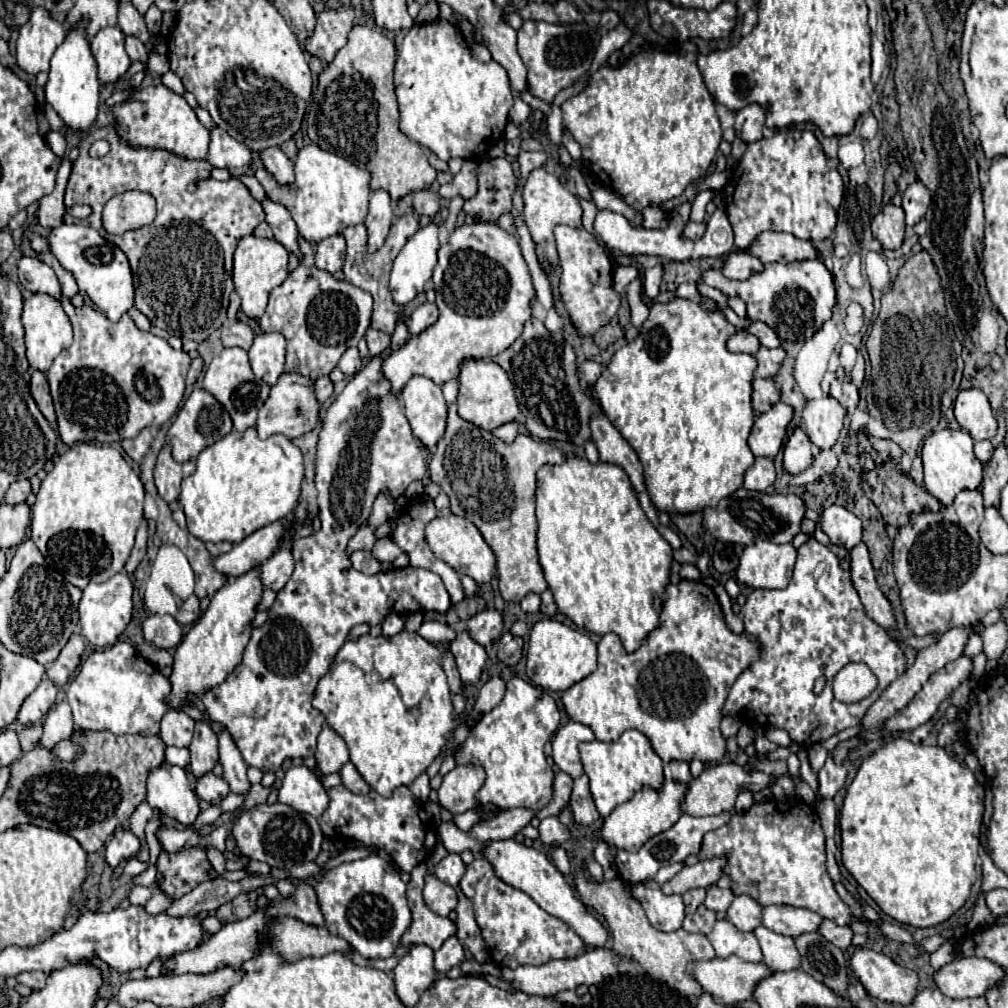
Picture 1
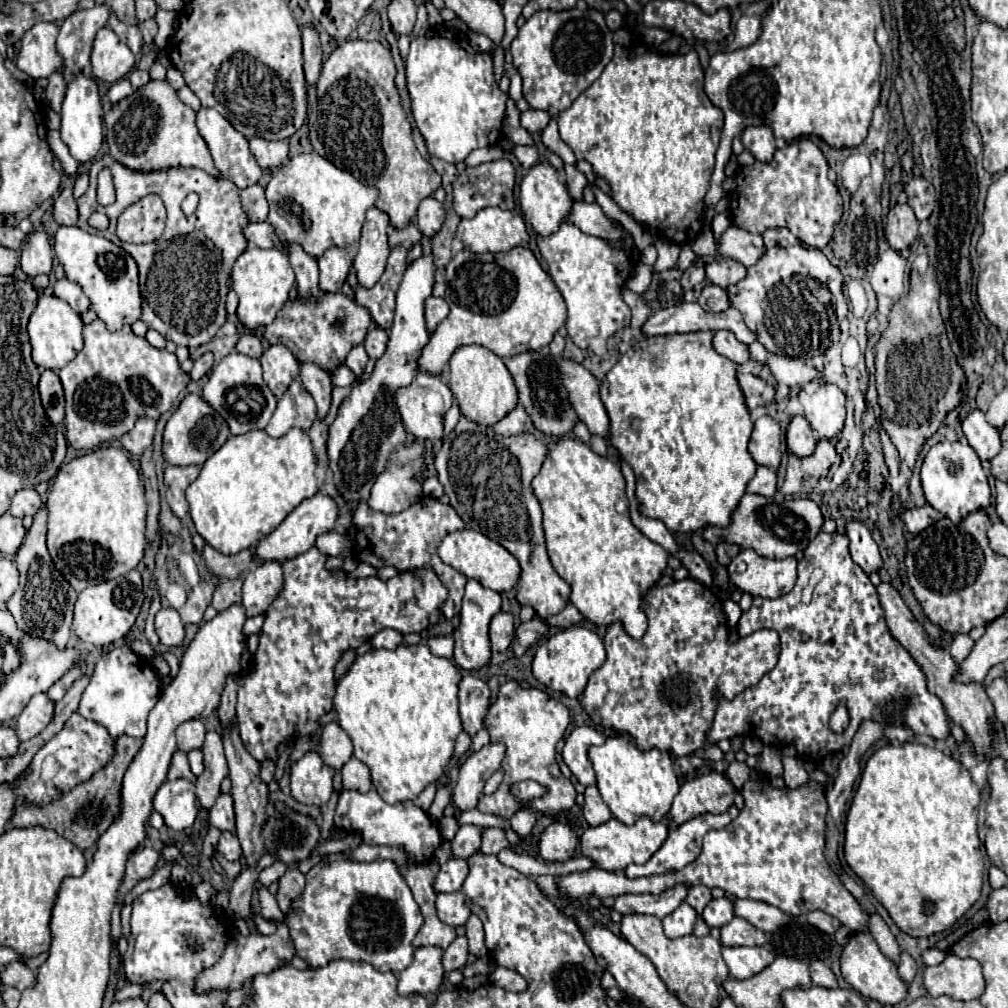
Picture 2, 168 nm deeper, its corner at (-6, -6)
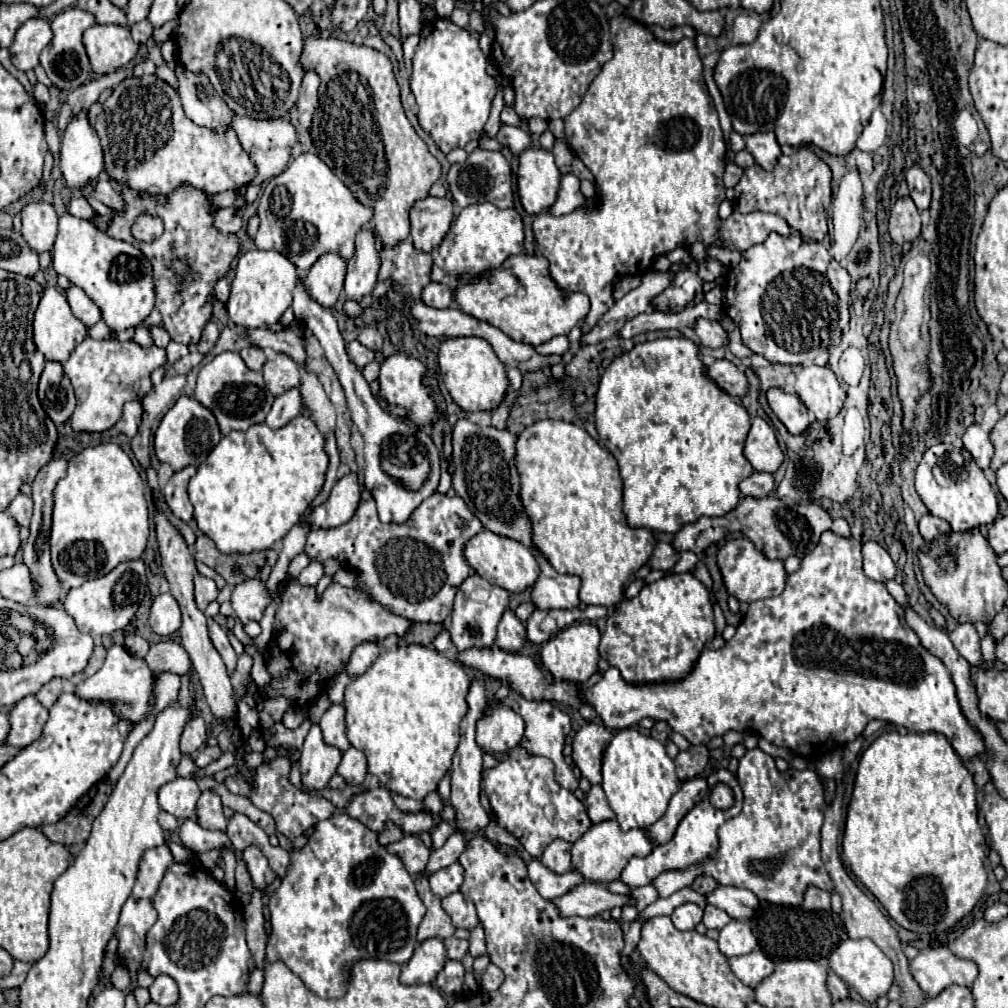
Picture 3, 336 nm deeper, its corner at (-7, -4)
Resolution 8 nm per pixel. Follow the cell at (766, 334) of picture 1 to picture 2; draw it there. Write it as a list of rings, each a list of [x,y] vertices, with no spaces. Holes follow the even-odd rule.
[[[681,303],[667,309],[657,309],[643,325],[647,335],[667,335],[667,333],[691,333],[691,331],[731,331],[741,343],[755,343],[757,335],[747,329],[741,313],[729,307],[723,313],[703,311],[697,303]]]

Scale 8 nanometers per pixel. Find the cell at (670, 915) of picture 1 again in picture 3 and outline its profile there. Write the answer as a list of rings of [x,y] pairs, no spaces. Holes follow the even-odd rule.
[[[684,903],[676,907],[672,913],[672,923],[680,931],[694,929],[700,923],[700,919],[702,919],[702,907],[698,907],[696,903]]]

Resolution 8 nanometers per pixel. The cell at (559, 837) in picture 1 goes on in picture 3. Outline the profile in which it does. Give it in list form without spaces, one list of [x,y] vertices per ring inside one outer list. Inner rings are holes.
[[[556,839],[556,841],[552,841],[552,843],[544,849],[540,861],[542,861],[544,867],[548,867],[550,871],[554,871],[554,873],[558,873],[558,875],[568,873],[568,871],[572,869],[570,849],[572,849],[572,845],[570,845],[568,841]]]

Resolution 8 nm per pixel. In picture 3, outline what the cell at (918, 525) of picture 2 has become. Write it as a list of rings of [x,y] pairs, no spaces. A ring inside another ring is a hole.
[[[924,515],[920,519],[920,533],[926,541],[934,541],[938,535],[948,535],[952,529],[950,525],[940,519],[940,517],[934,517],[934,515]]]

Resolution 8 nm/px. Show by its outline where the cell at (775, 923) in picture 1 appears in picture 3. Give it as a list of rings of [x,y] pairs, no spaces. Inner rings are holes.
[[[718,885],[714,891],[706,895],[706,903],[712,903],[732,915],[734,919],[750,919],[752,911],[756,911],[758,897],[752,895],[748,889],[738,889],[738,887],[724,887]]]

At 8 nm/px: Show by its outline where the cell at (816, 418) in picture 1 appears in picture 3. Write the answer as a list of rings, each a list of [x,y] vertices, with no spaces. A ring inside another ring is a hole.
[[[802,365],[796,369],[796,393],[816,419],[828,421],[838,415],[844,403],[844,391],[834,371],[824,365]]]

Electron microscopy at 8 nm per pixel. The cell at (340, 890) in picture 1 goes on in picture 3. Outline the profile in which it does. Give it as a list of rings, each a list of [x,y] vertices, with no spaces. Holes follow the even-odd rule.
[[[334,813],[332,817],[318,821],[314,825],[314,833],[308,837],[308,843],[302,849],[292,849],[290,851],[290,867],[286,871],[286,877],[282,879],[280,887],[270,895],[270,913],[272,913],[272,933],[268,935],[268,945],[266,945],[266,961],[276,963],[282,961],[286,963],[296,975],[300,975],[304,979],[304,983],[320,997],[344,997],[348,981],[350,981],[350,971],[352,965],[362,961],[362,959],[386,959],[386,961],[394,961],[398,965],[406,963],[416,947],[416,929],[420,925],[420,919],[424,917],[424,903],[420,901],[416,887],[414,887],[414,879],[408,875],[404,863],[400,861],[400,857],[392,855],[386,851],[386,847],[382,847],[378,843],[378,833],[368,829],[364,823],[360,823],[358,819],[350,817],[348,813]]]

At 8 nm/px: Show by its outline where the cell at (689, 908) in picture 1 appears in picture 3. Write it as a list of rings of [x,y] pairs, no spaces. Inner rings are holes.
[[[698,875],[690,887],[692,887],[694,891],[698,891],[700,895],[706,895],[708,891],[714,891],[714,889],[718,887],[718,883],[716,883],[712,877],[708,877],[708,875]]]

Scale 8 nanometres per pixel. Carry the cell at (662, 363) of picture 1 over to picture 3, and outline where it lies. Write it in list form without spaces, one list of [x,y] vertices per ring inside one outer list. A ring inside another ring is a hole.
[[[664,337],[664,339],[654,339],[654,341],[634,345],[632,351],[618,357],[604,371],[604,375],[598,383],[598,391],[596,391],[596,407],[598,407],[594,411],[596,431],[600,435],[600,441],[616,457],[618,467],[620,467],[620,477],[622,477],[622,483],[624,483],[624,513],[626,513],[626,519],[628,519],[628,527],[644,527],[644,529],[662,531],[662,533],[676,533],[684,523],[694,523],[702,515],[722,517],[740,503],[738,483],[754,473],[752,465],[748,463],[748,459],[742,453],[746,435],[750,431],[750,415],[746,413],[746,409],[740,405],[738,399],[732,399],[730,395],[724,395],[724,391],[716,391],[716,387],[712,387],[712,383],[708,383],[708,375],[704,375],[704,363],[698,357],[698,345],[692,339]]]

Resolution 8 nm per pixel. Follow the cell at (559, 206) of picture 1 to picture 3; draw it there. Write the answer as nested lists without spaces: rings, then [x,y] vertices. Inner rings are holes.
[[[528,147],[518,155],[518,195],[530,215],[542,213],[560,187],[560,171],[554,155],[542,147]]]

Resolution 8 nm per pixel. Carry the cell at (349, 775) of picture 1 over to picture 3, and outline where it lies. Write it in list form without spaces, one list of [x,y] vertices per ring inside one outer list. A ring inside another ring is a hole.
[[[350,747],[342,753],[342,761],[338,765],[338,773],[346,779],[348,785],[358,785],[364,781],[366,777],[366,755],[356,749],[356,747]]]

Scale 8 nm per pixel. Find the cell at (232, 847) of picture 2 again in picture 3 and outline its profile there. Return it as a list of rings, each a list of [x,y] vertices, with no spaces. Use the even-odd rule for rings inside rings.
[[[186,819],[180,827],[180,841],[186,849],[194,853],[204,853],[210,849],[224,849],[228,847],[228,837],[222,831],[208,831],[200,827],[196,821]]]

